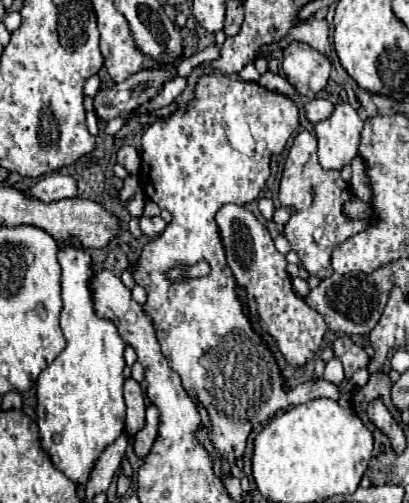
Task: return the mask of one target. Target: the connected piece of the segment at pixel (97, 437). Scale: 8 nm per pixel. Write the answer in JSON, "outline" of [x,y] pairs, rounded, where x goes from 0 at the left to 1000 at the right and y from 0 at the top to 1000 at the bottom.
{"outline":[[[161,485],[161,489],[142,493],[142,521],[152,529],[152,596],[156,596],[156,612],[147,624],[147,652],[161,672],[161,692],[93,748],[88,827],[93,827],[93,847],[98,847],[103,891],[122,903],[137,930],[147,938],[156,938],[186,962],[210,962],[230,915],[244,907],[244,899],[264,883],[274,883],[298,863],[298,851],[303,851],[298,847],[298,835],[303,835],[303,791],[298,791],[303,744],[298,744],[298,732],[303,732],[308,680],[293,672],[289,652],[279,648],[274,636],[235,628],[230,592],[225,592],[225,577],[220,577],[220,557],[230,549],[225,509],[205,493]]]}

